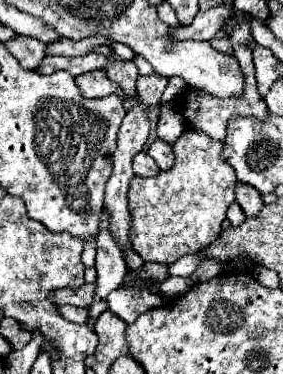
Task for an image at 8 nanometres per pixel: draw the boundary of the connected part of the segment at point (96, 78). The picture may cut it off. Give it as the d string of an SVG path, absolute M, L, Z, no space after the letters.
M89 71L89 73L79 75L75 81L81 89L81 95L87 99L107 97L107 95L117 93L117 89L119 89L119 85L115 81L111 81L105 71Z

